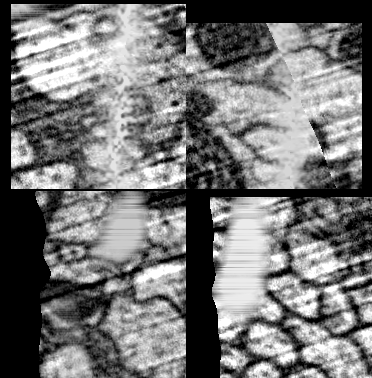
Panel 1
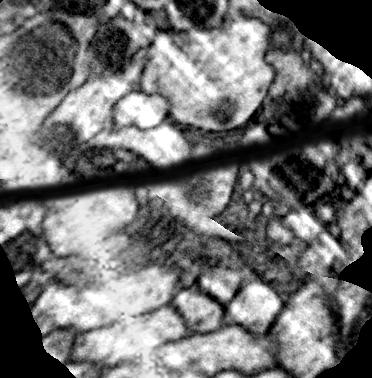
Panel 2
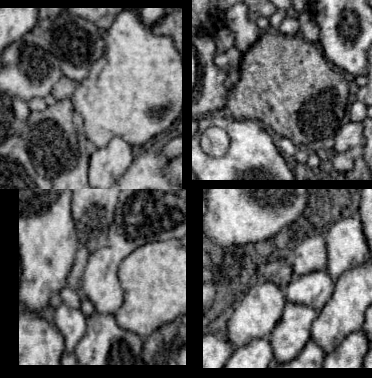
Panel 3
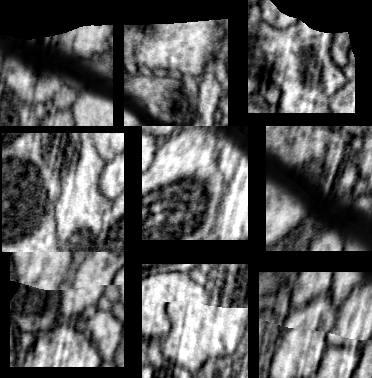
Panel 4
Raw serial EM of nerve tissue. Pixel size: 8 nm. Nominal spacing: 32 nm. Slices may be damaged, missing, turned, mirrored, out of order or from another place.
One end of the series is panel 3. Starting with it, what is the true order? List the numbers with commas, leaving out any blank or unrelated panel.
3, 2, 4, 1

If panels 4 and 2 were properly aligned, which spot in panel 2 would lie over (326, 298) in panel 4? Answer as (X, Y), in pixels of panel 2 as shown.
(223, 305)

